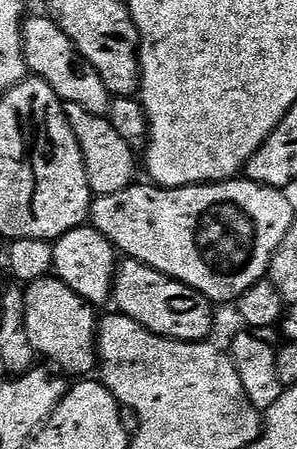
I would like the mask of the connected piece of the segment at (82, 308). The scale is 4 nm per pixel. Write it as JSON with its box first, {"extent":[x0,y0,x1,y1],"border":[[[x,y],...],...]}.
{"extent":[25,277,97,376],"border":[[[54,277],[38,279],[25,292],[25,327],[38,354],[43,359],[52,359],[60,367],[60,372],[68,371],[63,372],[68,376],[90,376],[97,367],[96,308]]]}

